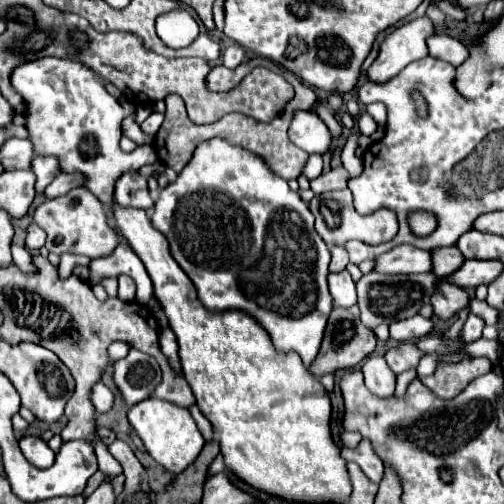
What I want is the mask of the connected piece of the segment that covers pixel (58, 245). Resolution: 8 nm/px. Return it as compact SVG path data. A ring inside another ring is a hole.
M76 187L62 197L44 201L34 211L34 223L48 233L46 249L56 255L74 253L74 255L86 255L90 259L98 259L110 255L112 249L118 245L116 233L106 223L104 205L84 187Z

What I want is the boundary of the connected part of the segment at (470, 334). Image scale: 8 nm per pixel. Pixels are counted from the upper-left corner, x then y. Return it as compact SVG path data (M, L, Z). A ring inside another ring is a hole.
M470 313L466 323L464 323L464 329L462 329L462 339L466 343L472 343L472 341L482 337L482 329L484 329L484 319L474 315L474 313Z

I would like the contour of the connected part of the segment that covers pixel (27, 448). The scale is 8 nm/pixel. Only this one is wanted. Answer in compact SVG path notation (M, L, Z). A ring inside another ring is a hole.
M26 435L20 439L22 455L38 469L46 469L54 463L54 451L38 437L38 435Z

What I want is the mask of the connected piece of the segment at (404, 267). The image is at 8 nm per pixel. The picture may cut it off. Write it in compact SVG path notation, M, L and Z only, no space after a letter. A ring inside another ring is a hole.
M412 245L394 247L392 251L374 259L374 271L384 273L384 275L432 271L430 251L422 251L422 249L416 249Z

